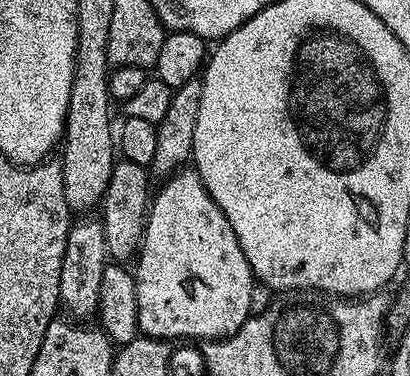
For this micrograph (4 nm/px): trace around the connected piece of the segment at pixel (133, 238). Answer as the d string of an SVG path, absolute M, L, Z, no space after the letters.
M125 160L115 161L112 168L112 180L108 180L108 188L100 203L100 221L106 237L107 255L115 263L126 264L137 255L142 245L142 235L146 233L146 220L152 201L149 169L140 164L132 164Z

